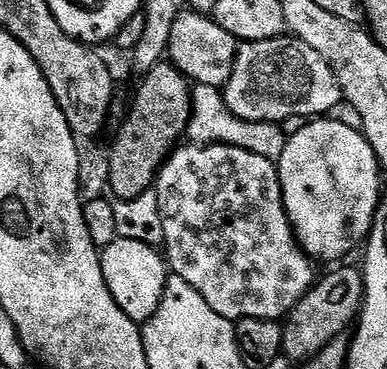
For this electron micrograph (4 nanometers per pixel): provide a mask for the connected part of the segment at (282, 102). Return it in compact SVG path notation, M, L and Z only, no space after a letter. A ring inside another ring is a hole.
M279 36L266 41L244 42L237 47L232 74L222 90L224 101L234 115L246 121L280 122L282 118L314 118L327 115L342 102L340 84L331 66L316 50L293 36Z

